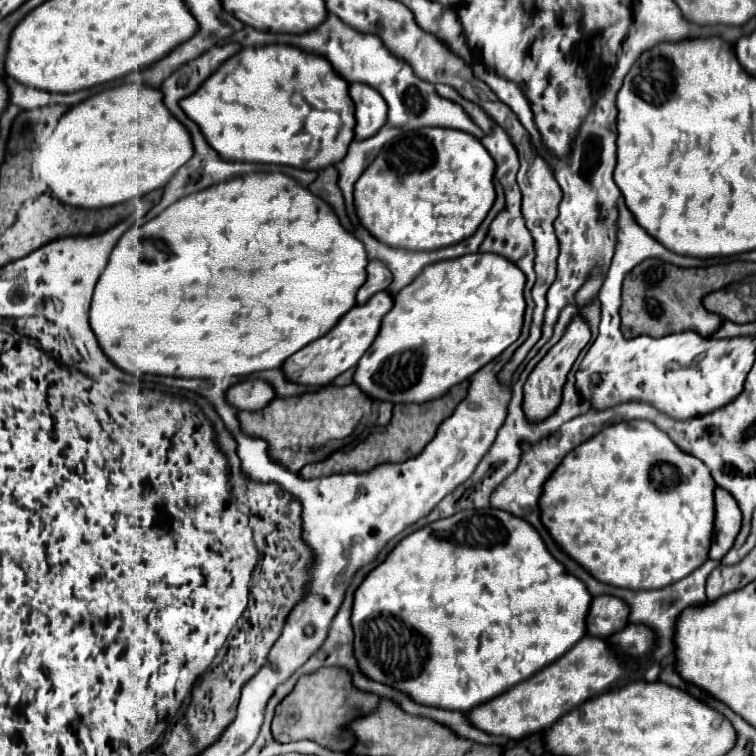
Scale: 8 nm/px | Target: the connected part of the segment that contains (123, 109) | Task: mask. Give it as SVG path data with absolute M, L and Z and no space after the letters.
M127 83L101 91L77 105L73 105L61 119L53 135L43 147L33 151L33 175L45 181L59 201L97 209L109 207L135 197L143 197L153 189L165 187L173 173L193 157L191 135L163 105L163 93L145 83Z

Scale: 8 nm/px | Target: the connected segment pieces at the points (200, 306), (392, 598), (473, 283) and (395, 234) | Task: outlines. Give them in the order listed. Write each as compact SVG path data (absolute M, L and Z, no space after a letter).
M249 173L217 183L209 189L175 201L161 215L137 227L135 231L137 233L131 237L127 231L115 245L109 263L95 285L89 313L91 329L93 333L97 333L97 341L103 353L119 369L131 375L151 373L187 379L213 379L217 375L249 375L255 371L279 369L287 357L291 357L311 341L323 337L351 307L355 307L355 293L367 279L367 275L363 275L369 263L365 245L353 233L343 229L329 203L325 203L321 197L315 197L307 187L301 187L293 177L287 177L283 173Z
M493 507L467 509L467 511L455 513L453 517L437 519L409 533L393 547L393 551L387 555L383 563L379 563L375 569L367 573L363 583L353 593L353 611L351 611L351 625L355 633L353 655L365 677L377 683L389 685L393 689L399 689L405 695L409 695L413 701L419 701L421 705L465 713L467 709L473 709L475 705L481 705L505 693L513 685L525 681L527 677L531 677L533 673L541 671L545 665L553 663L557 657L567 653L577 641L581 641L585 637L585 613L589 609L589 601L591 601L591 595L585 589L585 585L577 577L565 571L565 567L549 553L543 539L529 523Z
M471 253L431 263L395 295L395 305L385 315L373 349L369 349L369 353L361 357L361 365L357 365L355 383L369 393L369 397L391 403L425 403L445 395L453 385L477 373L519 339L525 315L523 287L525 273L503 255Z
M425 127L389 141L355 183L355 207L363 227L379 241L401 249L433 251L471 237L495 201L495 161L483 143L463 131Z

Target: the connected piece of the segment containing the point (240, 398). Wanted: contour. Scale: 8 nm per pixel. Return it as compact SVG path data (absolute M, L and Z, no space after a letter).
M247 379L227 391L227 401L239 411L263 409L271 399L275 399L275 389L263 379Z

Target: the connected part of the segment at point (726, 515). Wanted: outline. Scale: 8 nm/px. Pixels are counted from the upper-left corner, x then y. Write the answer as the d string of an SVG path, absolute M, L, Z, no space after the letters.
M715 489L715 521L713 521L713 541L709 549L709 559L721 559L731 547L741 527L741 513L737 501L725 493L725 489Z

